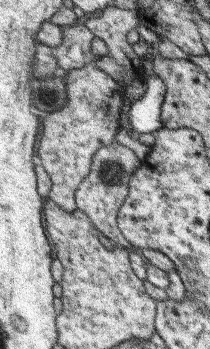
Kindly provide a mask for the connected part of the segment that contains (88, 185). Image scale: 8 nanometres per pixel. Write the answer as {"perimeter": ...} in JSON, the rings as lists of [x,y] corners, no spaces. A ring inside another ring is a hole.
{"perimeter":[[[115,141],[111,146],[105,146],[95,154],[91,174],[83,180],[76,193],[78,209],[84,211],[117,247],[123,247],[128,240],[124,237],[118,222],[119,210],[124,206],[124,201],[129,195],[131,177],[142,164],[143,159],[139,159],[135,151]]]}

